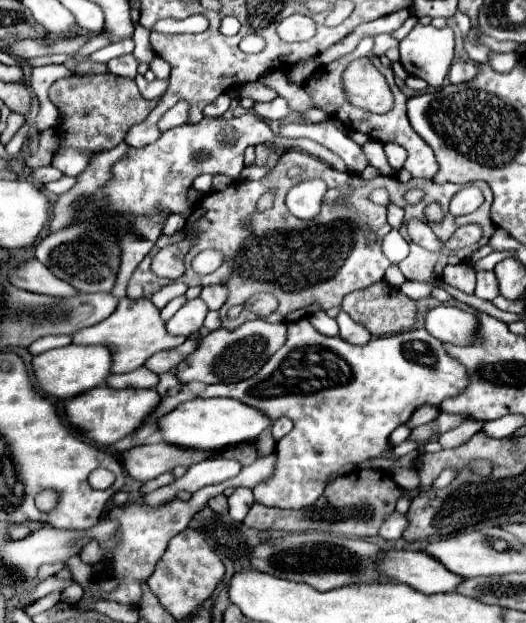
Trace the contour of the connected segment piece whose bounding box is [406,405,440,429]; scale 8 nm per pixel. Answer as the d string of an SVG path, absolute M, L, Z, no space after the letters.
M422 405L422 407L418 407L418 409L412 413L412 419L410 419L406 425L408 425L410 429L414 429L414 427L420 427L420 425L424 425L424 423L434 421L438 415L440 415L440 409L438 409L438 407Z

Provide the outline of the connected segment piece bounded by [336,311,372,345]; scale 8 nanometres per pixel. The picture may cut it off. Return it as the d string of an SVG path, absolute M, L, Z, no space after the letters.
M344 311L338 313L336 317L338 325L340 325L340 337L348 343L354 343L354 345L364 345L370 341L372 335L368 335L368 331L362 327L362 325L356 325Z

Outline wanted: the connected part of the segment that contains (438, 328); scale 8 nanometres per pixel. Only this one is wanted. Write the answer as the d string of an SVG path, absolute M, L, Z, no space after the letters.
M436 305L424 315L424 329L442 343L468 345L474 339L476 317L452 305Z

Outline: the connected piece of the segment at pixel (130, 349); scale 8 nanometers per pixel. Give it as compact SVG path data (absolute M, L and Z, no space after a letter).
M120 299L116 311L100 321L98 325L92 325L88 329L80 329L72 335L72 343L76 345L104 345L112 353L112 367L110 373L128 373L136 367L144 365L146 359L150 359L154 353L164 349L174 349L184 343L186 337L174 337L168 335L164 321L160 319L160 311L152 305L150 299Z

